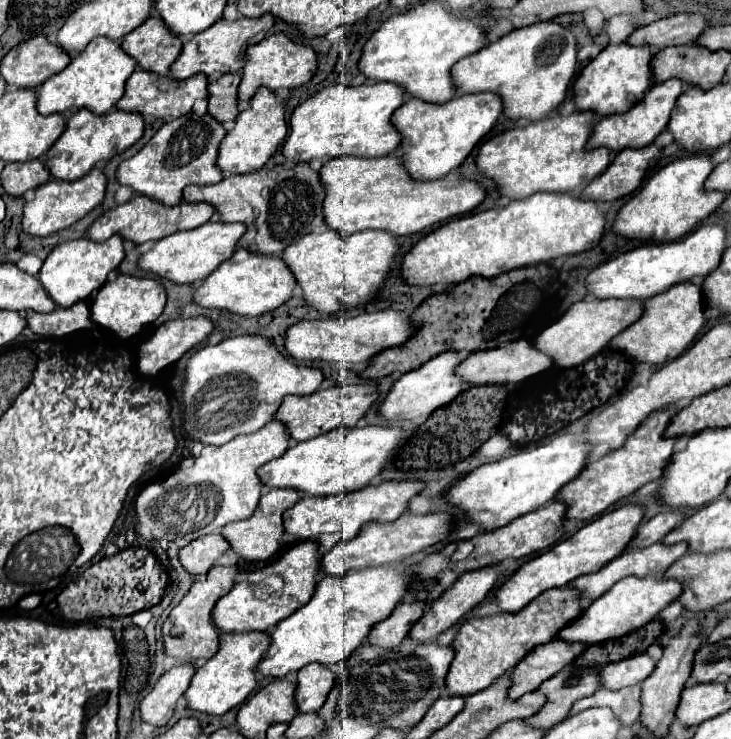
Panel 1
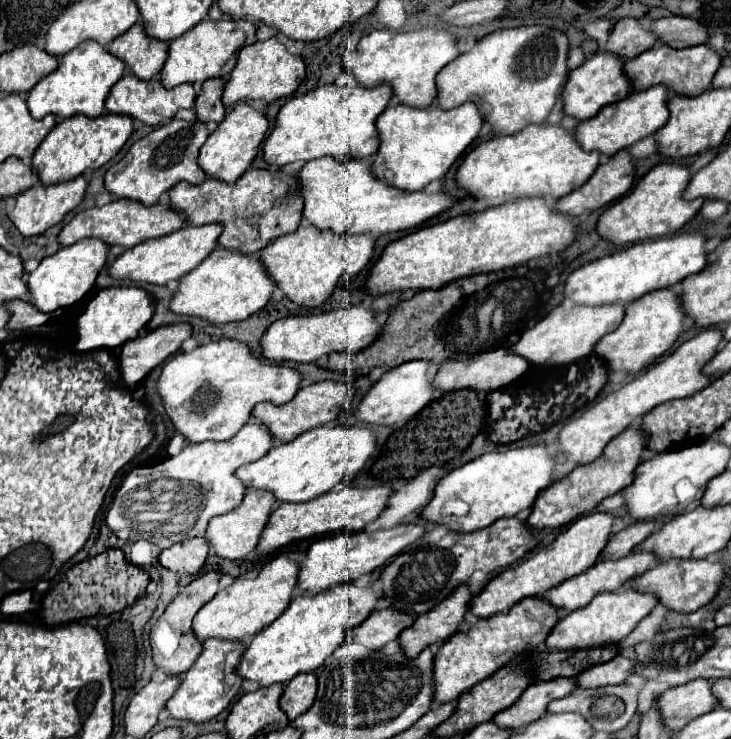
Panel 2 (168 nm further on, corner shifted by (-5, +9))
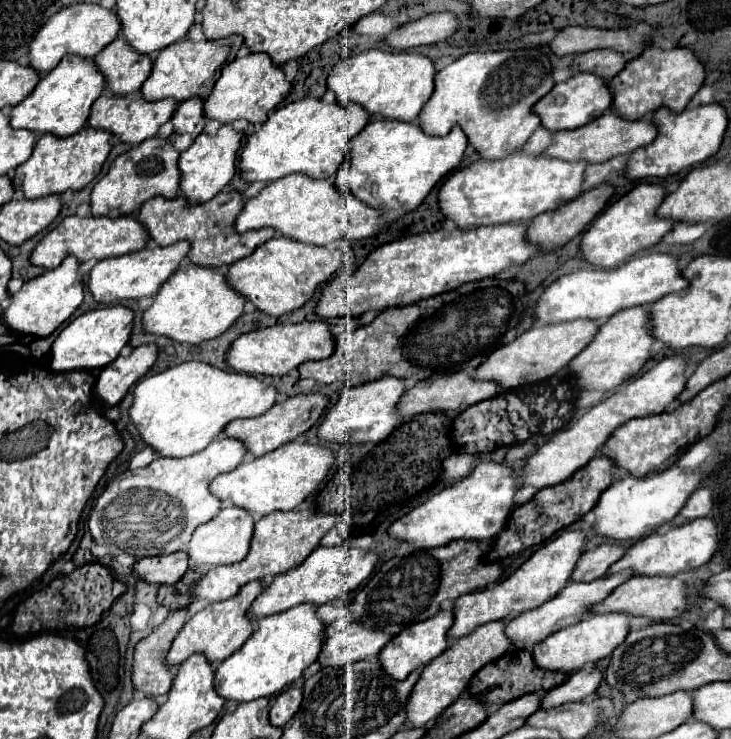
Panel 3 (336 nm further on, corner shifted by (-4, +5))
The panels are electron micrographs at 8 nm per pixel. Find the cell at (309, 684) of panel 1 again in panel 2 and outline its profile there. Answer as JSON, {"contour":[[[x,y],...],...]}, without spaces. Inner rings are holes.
{"contour":[[[302,673],[294,677],[294,681],[284,685],[284,693],[280,697],[280,709],[288,715],[290,721],[294,721],[310,707],[310,701],[314,699],[314,689],[316,689],[314,673]]]}

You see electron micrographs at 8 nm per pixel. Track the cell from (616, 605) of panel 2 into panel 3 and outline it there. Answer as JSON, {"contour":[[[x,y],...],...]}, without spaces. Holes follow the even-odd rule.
{"contour":[[[599,613],[599,615],[589,615],[583,621],[569,625],[545,641],[537,643],[533,647],[533,659],[539,667],[543,669],[553,669],[553,671],[577,671],[587,663],[595,663],[603,657],[607,657],[617,645],[625,641],[629,635],[629,623],[633,617],[629,613]]]}

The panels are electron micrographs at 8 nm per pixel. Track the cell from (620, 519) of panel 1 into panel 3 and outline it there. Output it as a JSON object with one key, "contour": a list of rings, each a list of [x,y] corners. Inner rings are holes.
{"contour":[[[567,529],[551,543],[537,549],[513,575],[501,579],[493,587],[461,595],[453,607],[455,621],[449,631],[449,637],[469,635],[479,625],[485,625],[489,621],[499,621],[499,619],[509,621],[509,619],[517,617],[519,613],[523,613],[525,609],[533,609],[533,607],[543,605],[545,601],[553,599],[571,579],[575,565],[581,559],[585,541],[587,541],[587,535],[581,529]]]}

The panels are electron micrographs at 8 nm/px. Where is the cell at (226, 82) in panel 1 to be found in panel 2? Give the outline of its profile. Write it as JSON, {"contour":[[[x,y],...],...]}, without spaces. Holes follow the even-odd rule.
{"contour":[[[210,79],[202,83],[200,93],[196,95],[196,103],[194,103],[194,111],[198,121],[208,123],[220,123],[224,119],[224,105],[222,105],[222,79]]]}

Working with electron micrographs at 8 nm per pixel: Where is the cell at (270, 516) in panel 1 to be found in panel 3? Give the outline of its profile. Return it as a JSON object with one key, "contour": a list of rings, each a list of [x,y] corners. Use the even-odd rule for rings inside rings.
{"contour":[[[237,505],[221,509],[217,517],[213,517],[209,523],[203,523],[195,529],[191,541],[189,541],[189,559],[193,565],[205,565],[205,567],[217,567],[217,565],[229,565],[237,563],[247,557],[249,543],[253,537],[253,525],[255,519],[245,513],[245,509],[237,509]]]}

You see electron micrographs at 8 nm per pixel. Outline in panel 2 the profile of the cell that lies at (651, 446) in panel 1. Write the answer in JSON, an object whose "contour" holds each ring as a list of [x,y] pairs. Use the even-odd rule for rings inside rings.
{"contour":[[[636,427],[636,429],[626,429],[622,431],[618,437],[614,437],[604,453],[594,459],[592,463],[588,465],[580,465],[576,467],[574,471],[570,471],[562,481],[556,481],[552,485],[548,485],[534,501],[534,507],[532,507],[532,513],[528,515],[526,523],[532,527],[532,529],[556,529],[556,527],[562,527],[566,523],[570,523],[572,519],[580,517],[580,515],[586,515],[586,513],[592,513],[594,507],[618,493],[620,489],[628,487],[632,481],[634,481],[634,469],[636,465],[640,463],[640,455],[642,451],[646,449],[646,443],[644,443],[644,433]]]}

